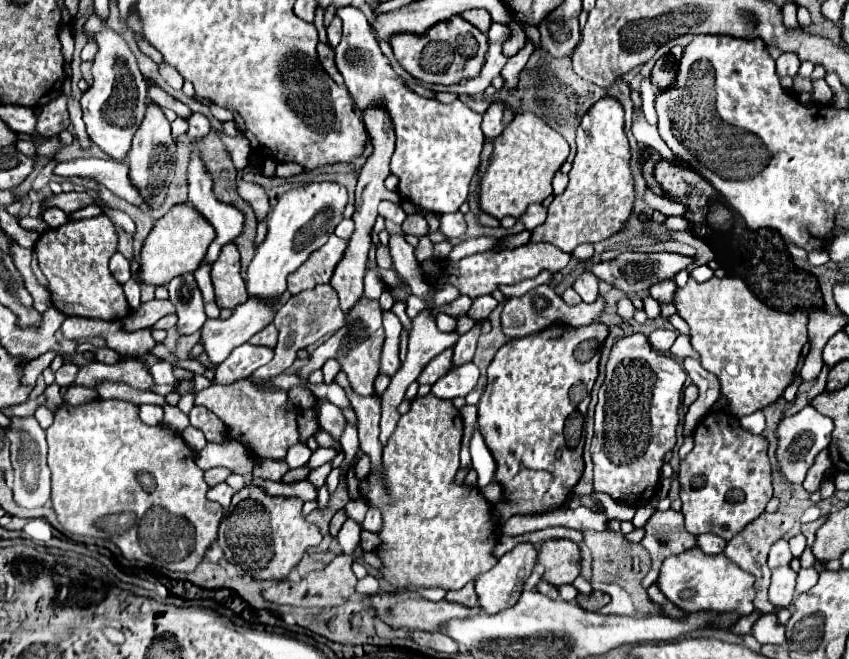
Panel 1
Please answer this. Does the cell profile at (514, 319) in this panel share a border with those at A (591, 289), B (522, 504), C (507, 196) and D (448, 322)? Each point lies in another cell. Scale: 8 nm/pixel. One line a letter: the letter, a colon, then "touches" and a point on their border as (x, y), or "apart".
A: touches (592, 302)
B: touches (551, 327)
C: apart
D: apart

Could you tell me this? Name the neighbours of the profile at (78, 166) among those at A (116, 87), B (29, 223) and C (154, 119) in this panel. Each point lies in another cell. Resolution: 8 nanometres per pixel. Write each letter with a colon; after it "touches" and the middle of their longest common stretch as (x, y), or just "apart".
A: touches (116, 161)
B: apart
C: touches (133, 185)

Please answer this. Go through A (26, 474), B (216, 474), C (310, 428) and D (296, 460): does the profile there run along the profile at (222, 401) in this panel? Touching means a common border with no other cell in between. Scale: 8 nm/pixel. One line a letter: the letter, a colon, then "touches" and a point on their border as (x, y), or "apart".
A: apart
B: apart
C: touches (297, 426)
D: touches (288, 448)

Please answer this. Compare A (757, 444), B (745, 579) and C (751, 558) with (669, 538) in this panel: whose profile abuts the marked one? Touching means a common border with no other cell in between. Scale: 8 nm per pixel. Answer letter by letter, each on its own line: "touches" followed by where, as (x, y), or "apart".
A: touches (685, 527)
B: touches (671, 555)
C: apart

